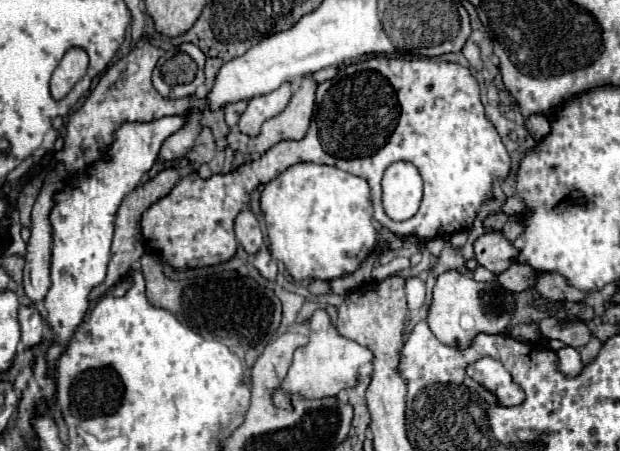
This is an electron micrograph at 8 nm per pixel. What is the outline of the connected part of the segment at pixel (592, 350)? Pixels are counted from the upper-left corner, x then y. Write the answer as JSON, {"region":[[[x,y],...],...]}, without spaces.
{"region":[[[592,336],[592,340],[590,340],[584,348],[580,348],[582,362],[584,362],[584,364],[592,364],[592,362],[594,362],[594,358],[598,356],[600,348],[602,348],[602,342],[600,342],[598,338],[594,338],[594,336]]]}

